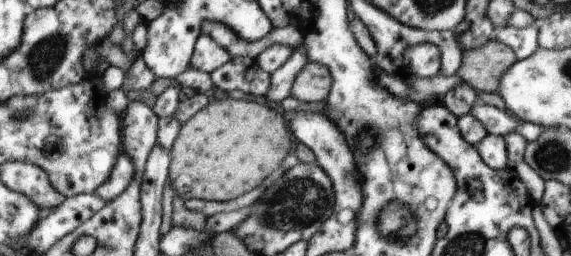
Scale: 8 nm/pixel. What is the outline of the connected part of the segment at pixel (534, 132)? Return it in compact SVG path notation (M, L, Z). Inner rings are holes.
M478 98L473 101L468 114L486 130L487 135L503 136L508 132L518 132L526 142L534 141L543 127L521 121L505 110L483 104Z

